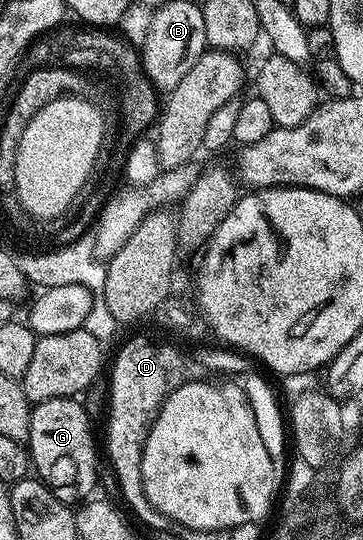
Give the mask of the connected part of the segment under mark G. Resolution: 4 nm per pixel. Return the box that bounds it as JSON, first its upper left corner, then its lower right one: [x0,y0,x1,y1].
[26,397,96,504]

